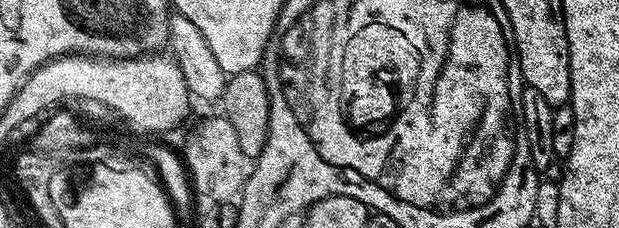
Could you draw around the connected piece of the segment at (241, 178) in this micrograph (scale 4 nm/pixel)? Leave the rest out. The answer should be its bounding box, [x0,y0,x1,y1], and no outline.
[181,115,249,203]

